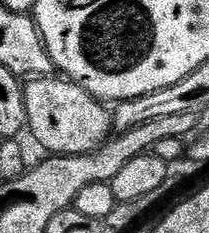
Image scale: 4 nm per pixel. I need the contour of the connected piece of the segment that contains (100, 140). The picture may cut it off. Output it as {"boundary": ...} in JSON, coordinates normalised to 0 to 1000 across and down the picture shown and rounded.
{"boundary":[[[311,330],[148,335],[120,356],[105,408],[134,575],[225,644],[225,665],[440,661],[531,588],[531,476],[474,425]]]}

